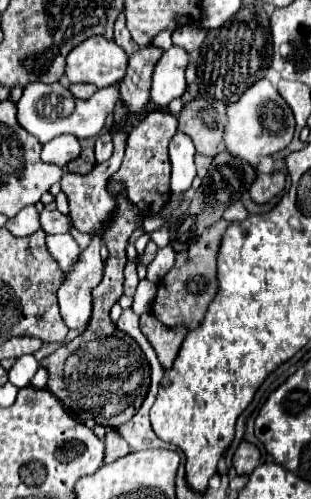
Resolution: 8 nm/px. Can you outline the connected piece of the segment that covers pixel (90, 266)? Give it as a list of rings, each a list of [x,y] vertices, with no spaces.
[[[91,238],[89,246],[79,252],[77,260],[73,262],[69,272],[65,274],[65,280],[63,280],[61,288],[59,288],[61,318],[67,324],[67,328],[75,330],[75,332],[85,330],[85,326],[87,326],[87,322],[91,318],[91,292],[103,278],[103,260],[99,256],[99,248],[101,248],[101,238]]]

